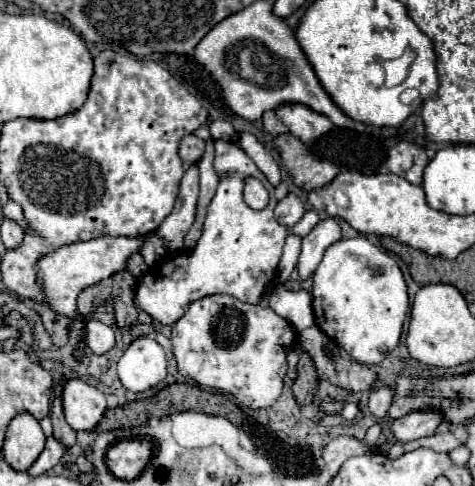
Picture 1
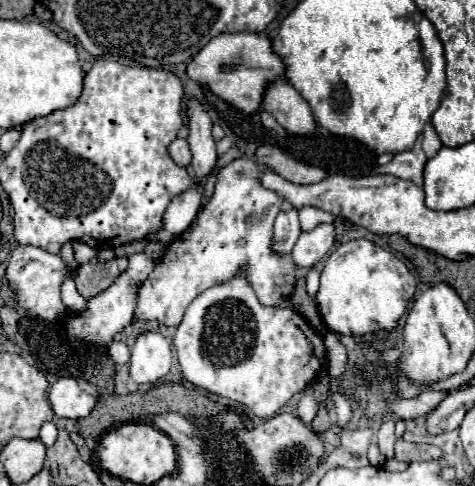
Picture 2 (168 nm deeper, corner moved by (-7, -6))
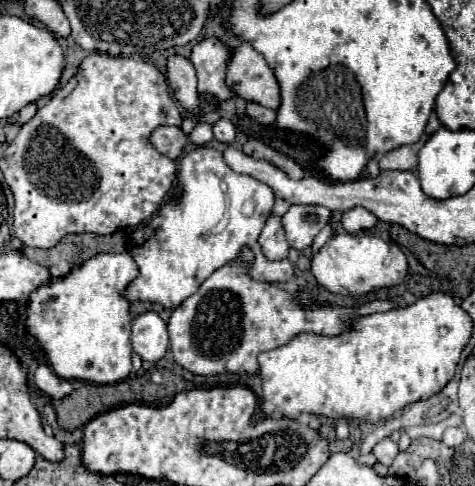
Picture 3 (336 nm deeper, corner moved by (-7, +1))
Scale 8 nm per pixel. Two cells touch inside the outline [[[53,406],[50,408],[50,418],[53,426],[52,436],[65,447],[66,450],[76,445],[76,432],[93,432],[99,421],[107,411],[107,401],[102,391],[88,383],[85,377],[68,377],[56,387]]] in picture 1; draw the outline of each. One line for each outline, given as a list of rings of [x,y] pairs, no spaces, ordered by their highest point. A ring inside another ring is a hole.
[[[68,377],[63,379],[61,401],[65,419],[69,426],[75,432],[87,431],[93,432],[98,425],[99,421],[103,419],[105,411],[107,411],[107,401],[102,391],[96,389],[94,385],[88,383],[85,377],[72,378]]]
[[[60,383],[54,391],[53,406],[50,408],[50,418],[53,426],[52,436],[65,447],[66,450],[76,445],[76,432],[69,426],[65,419],[62,401],[61,401],[62,384]]]

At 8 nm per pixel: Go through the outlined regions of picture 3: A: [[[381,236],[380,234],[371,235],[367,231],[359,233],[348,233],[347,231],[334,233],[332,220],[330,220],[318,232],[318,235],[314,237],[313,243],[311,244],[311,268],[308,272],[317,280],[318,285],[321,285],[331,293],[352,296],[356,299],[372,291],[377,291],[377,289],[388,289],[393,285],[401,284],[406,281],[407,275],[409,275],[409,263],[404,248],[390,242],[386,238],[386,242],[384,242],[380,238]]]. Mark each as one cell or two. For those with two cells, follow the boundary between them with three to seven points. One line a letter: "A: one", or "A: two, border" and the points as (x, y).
A: two, border (335, 233), (323, 244), (311, 254)

